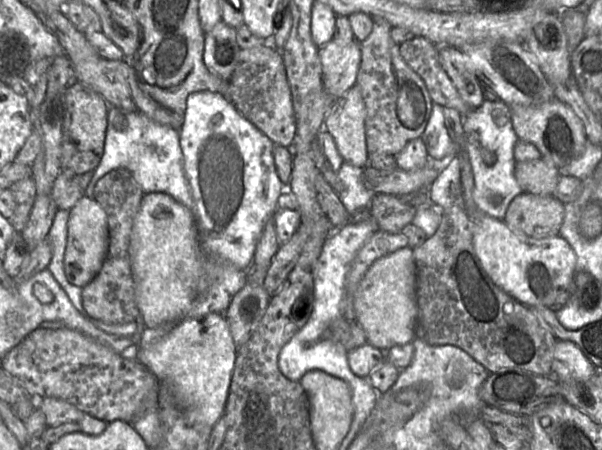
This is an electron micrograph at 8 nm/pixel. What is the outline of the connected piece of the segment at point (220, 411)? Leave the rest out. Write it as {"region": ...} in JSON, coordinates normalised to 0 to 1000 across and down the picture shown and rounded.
{"region":[[[372,698],[311,707],[234,782],[246,820],[286,873],[317,942],[354,951],[372,920],[395,776]]]}

